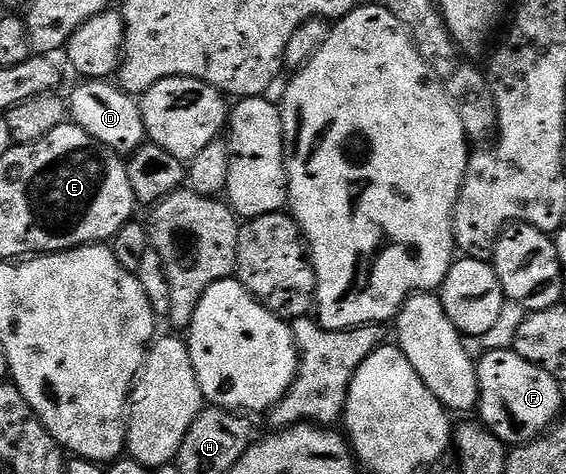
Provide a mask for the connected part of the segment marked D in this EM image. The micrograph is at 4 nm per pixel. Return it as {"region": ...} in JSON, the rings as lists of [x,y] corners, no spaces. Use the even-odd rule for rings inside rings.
{"region":[[[81,81],[67,102],[72,122],[82,127],[95,141],[110,147],[116,155],[128,157],[145,146],[147,136],[143,125],[141,104],[134,96],[109,81]],[[113,86],[113,87],[112,87]]]}

